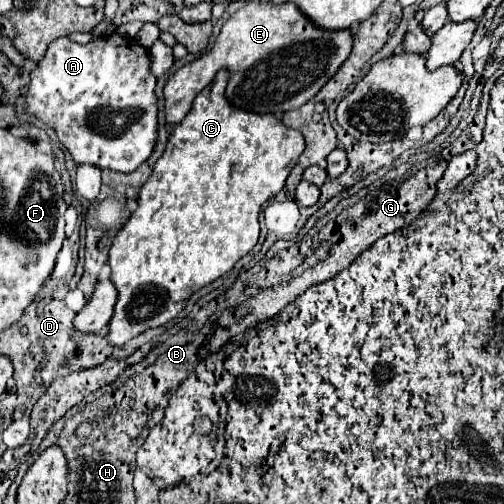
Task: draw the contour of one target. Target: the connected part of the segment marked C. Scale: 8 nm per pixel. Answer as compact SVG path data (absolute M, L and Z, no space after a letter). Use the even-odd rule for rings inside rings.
M219 70L213 84L195 98L185 120L173 128L167 150L155 162L153 174L139 192L137 210L113 238L109 266L111 282L117 286L119 298L107 340L115 346L123 346L147 328L157 328L173 320L193 292L221 278L257 244L261 206L281 192L291 168L305 150L303 134L291 126L283 126L279 118L227 104L227 78L227 70Z

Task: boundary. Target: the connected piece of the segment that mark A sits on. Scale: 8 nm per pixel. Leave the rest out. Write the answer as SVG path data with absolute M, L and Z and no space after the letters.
M109 34L93 38L87 44L59 38L51 42L47 54L31 72L31 86L27 92L29 112L55 128L63 146L71 152L75 164L93 164L115 172L137 170L153 152L157 144L157 78L151 72L151 52L133 38Z

